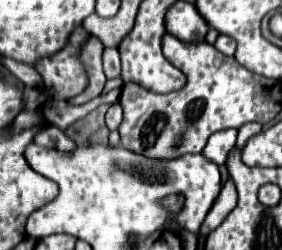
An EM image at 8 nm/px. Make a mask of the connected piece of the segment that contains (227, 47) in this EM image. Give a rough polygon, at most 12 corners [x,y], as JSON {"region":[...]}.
{"region":[[218,35],[214,47],[234,55],[236,43],[228,35]]}

